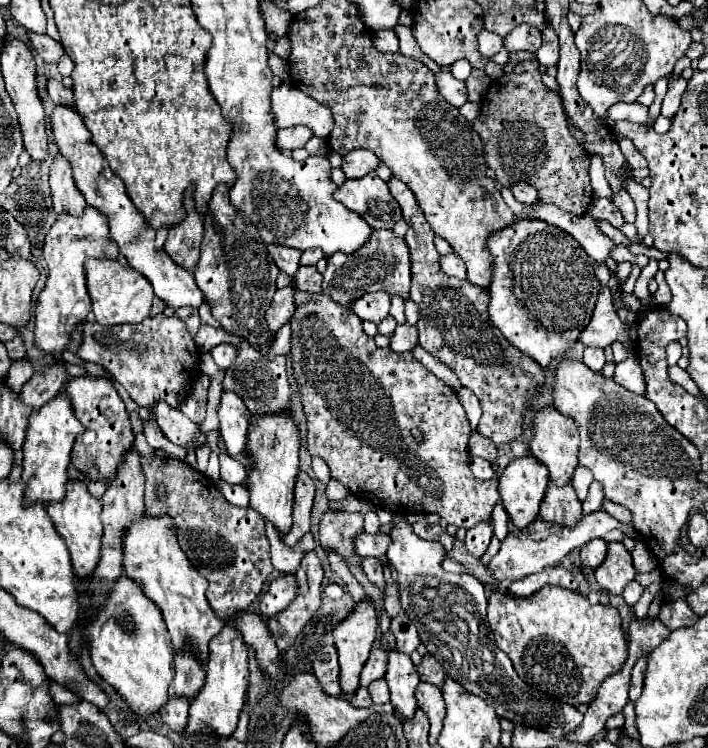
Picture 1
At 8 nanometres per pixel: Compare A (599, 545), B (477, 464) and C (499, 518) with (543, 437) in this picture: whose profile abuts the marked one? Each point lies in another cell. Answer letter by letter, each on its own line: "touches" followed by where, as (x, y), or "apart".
A: apart
B: apart
C: apart

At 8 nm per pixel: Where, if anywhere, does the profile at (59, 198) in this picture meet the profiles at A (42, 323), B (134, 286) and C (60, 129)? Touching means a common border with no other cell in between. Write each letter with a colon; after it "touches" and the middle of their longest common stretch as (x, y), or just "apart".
A: touches (72, 214)
B: apart
C: touches (73, 177)

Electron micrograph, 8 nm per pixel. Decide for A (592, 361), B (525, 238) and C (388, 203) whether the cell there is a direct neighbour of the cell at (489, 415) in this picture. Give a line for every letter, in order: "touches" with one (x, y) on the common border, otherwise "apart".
A: apart
B: touches (504, 335)
C: touches (395, 200)

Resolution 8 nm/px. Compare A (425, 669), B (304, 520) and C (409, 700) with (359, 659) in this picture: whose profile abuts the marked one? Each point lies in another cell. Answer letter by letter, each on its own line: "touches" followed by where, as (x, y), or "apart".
A: apart
B: apart
C: apart

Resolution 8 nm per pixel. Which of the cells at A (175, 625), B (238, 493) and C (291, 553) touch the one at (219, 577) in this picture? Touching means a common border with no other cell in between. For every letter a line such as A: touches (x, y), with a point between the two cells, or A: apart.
A: touches (189, 560)
B: touches (228, 500)
C: touches (270, 545)

